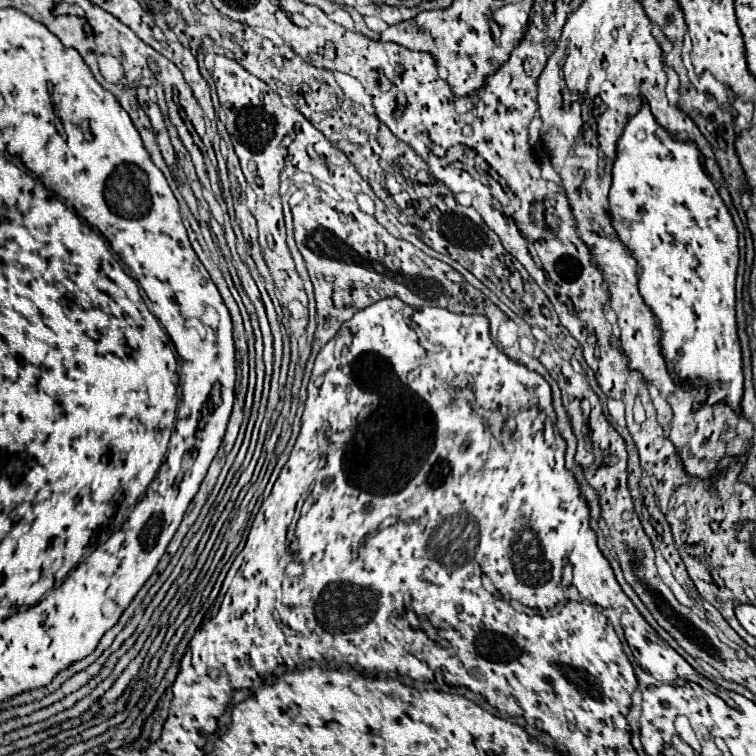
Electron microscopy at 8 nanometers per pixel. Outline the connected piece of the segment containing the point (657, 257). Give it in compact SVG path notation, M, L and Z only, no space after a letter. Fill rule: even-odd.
M641 98L641 110L627 120L617 140L613 184L609 190L609 214L619 240L637 260L639 294L657 320L661 332L661 354L665 358L669 376L683 388L705 388L707 396L701 402L693 402L693 412L723 402L731 406L737 416L741 416L743 360L735 318L739 234L717 186L705 174L703 156L697 144L693 140L677 140L663 126L659 126L645 98ZM627 216L635 216L635 222L625 224Z

